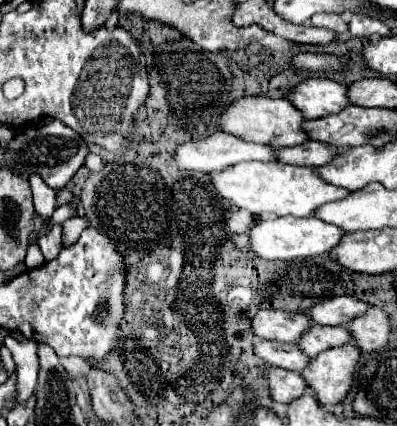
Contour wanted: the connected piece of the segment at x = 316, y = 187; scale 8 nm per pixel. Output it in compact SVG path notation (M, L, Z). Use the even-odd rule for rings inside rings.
M271 161L237 163L221 171L209 173L209 181L221 197L231 201L239 209L249 211L255 217L311 217L317 207L349 195L347 189L325 183L313 173L311 167L297 167Z

